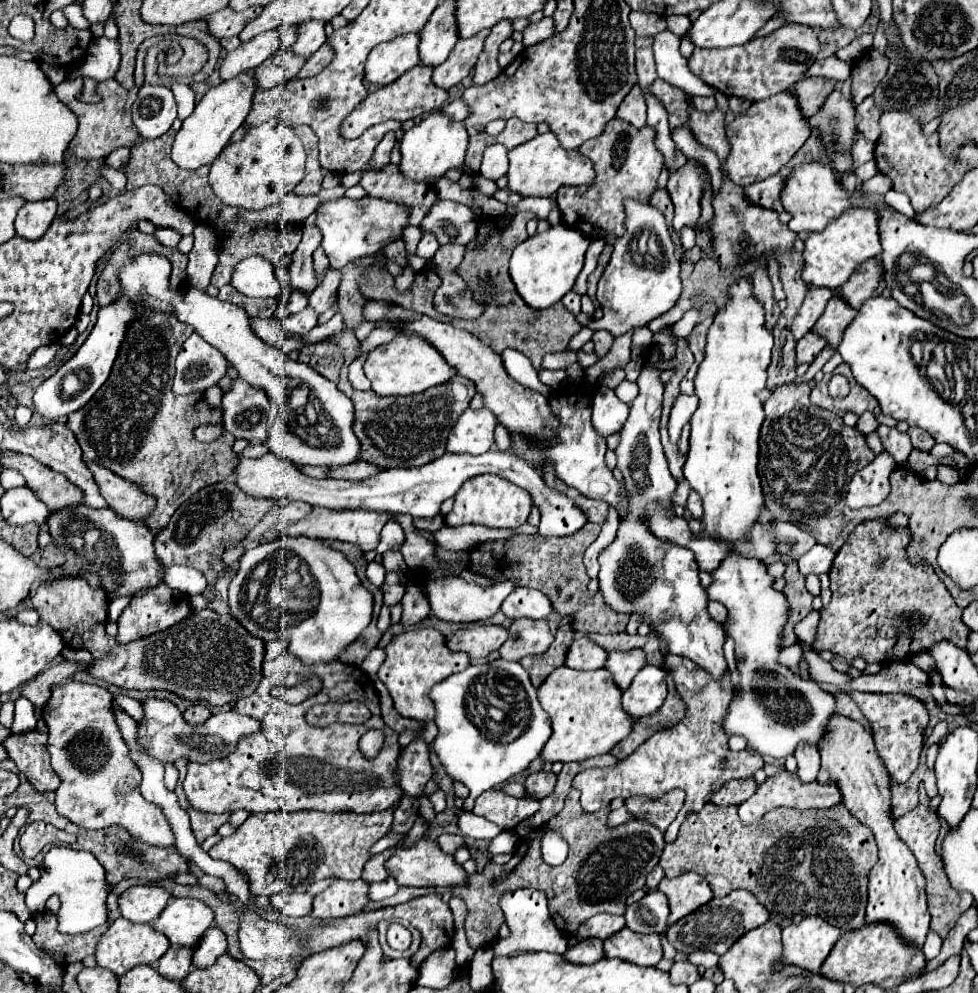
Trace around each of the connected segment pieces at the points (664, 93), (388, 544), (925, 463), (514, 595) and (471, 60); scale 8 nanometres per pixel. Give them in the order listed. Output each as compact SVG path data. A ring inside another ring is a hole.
M655 79L649 87L649 91L663 103L669 115L671 129L683 127L689 121L689 101L685 99L685 93L677 87L671 87L663 79Z
M389 521L381 531L381 541L375 551L381 555L383 551L389 551L391 547L403 545L403 543L405 543L405 533L403 533L401 525L397 525L397 521Z
M917 449L911 451L909 461L907 461L907 469L909 469L909 471L913 471L913 473L919 475L919 473L923 473L927 467L931 467L931 465L949 465L949 467L957 469L957 463L955 463L951 457L937 459L937 457L933 457L931 453L921 453L921 451L917 451Z
M519 587L507 595L507 599L501 605L501 611L511 621L523 619L523 617L525 619L545 619L553 611L553 607L549 605L549 599L545 597L545 593Z
M484 29L465 41L459 39L447 61L433 69L433 83L441 89L451 89L465 79L475 67L489 33L490 29Z

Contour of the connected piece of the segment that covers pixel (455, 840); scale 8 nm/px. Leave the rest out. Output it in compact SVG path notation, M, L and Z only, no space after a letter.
M441 833L441 835L437 837L437 843L439 843L439 847L441 847L445 853L453 855L455 849L461 847L465 841L463 841L461 835L455 835L455 833Z

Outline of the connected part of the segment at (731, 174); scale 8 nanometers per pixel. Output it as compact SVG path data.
M777 93L763 101L755 101L745 115L741 113L733 119L733 123L725 125L725 131L731 151L723 163L723 171L735 185L741 187L777 175L811 135L807 119L801 117L797 99L791 93Z

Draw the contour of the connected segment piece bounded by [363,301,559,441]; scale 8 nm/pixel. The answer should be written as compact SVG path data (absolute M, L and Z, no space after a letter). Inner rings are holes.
M367 301L365 309L363 309L363 315L365 315L365 321L373 321L377 327L383 325L383 323L399 323L403 335L417 335L417 337L425 339L429 345L433 345L445 357L445 361L457 371L457 375L467 377L469 381L475 383L477 393L483 395L485 407L491 413L495 413L495 417L499 419L499 423L507 431L525 433L529 437L537 437L537 441L551 441L553 439L553 431L559 425L559 421L555 417L551 417L547 397L541 395L539 391L527 389L527 387L519 385L517 381L513 381L503 367L501 355L495 353L485 343L481 343L469 331L457 329L449 323L435 321L427 315L403 309L401 305L395 305L395 303L389 303L389 301Z

